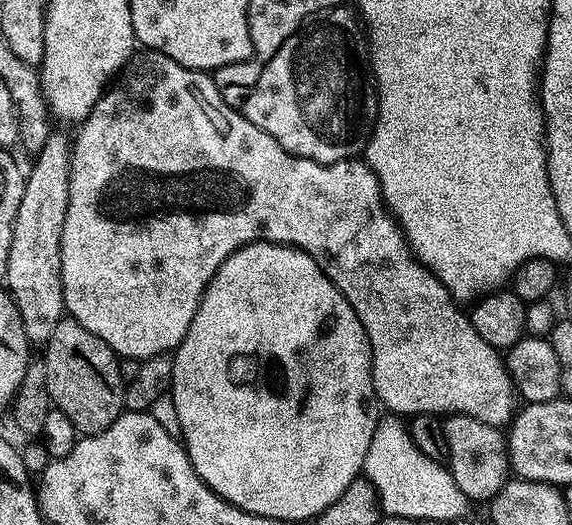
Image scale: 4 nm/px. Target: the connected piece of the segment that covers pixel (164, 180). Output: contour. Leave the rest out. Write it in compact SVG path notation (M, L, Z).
M138 51L122 69L113 87L107 88L102 97L91 109L90 116L81 122L82 130L72 141L70 151L70 182L68 183L68 215L64 215L64 235L60 239L60 267L62 268L62 294L66 304L65 312L78 321L92 335L104 339L119 358L134 357L145 359L161 357L178 348L178 344L188 335L188 327L196 315L196 307L204 295L216 271L240 247L251 245L253 241L275 241L277 245L292 245L294 248L312 255L328 275L330 282L340 290L344 299L356 311L370 344L370 370L374 380L374 395L379 402L387 405L394 415L453 415L463 413L472 419L480 419L489 425L505 426L516 412L516 390L514 381L506 369L503 354L494 349L472 327L469 316L461 313L454 296L436 279L434 273L427 271L411 253L402 236L397 222L391 217L385 203L376 175L366 166L365 160L351 159L322 165L312 159L304 159L284 151L272 135L260 131L256 123L248 123L220 95L213 76L200 69L189 69L168 55L153 51Z

